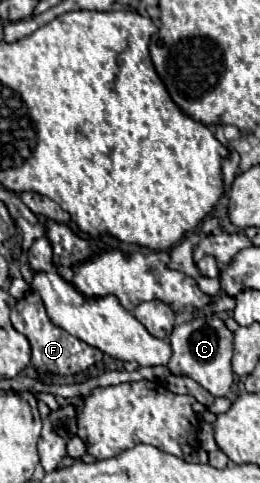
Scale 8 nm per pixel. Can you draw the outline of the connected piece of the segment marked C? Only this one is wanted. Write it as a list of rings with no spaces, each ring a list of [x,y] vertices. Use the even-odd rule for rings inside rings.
[[[197,318],[183,322],[173,328],[169,336],[169,344],[173,350],[171,360],[167,362],[171,374],[185,374],[193,378],[215,398],[229,394],[233,384],[233,370],[231,370],[233,332],[223,324],[221,318]]]

